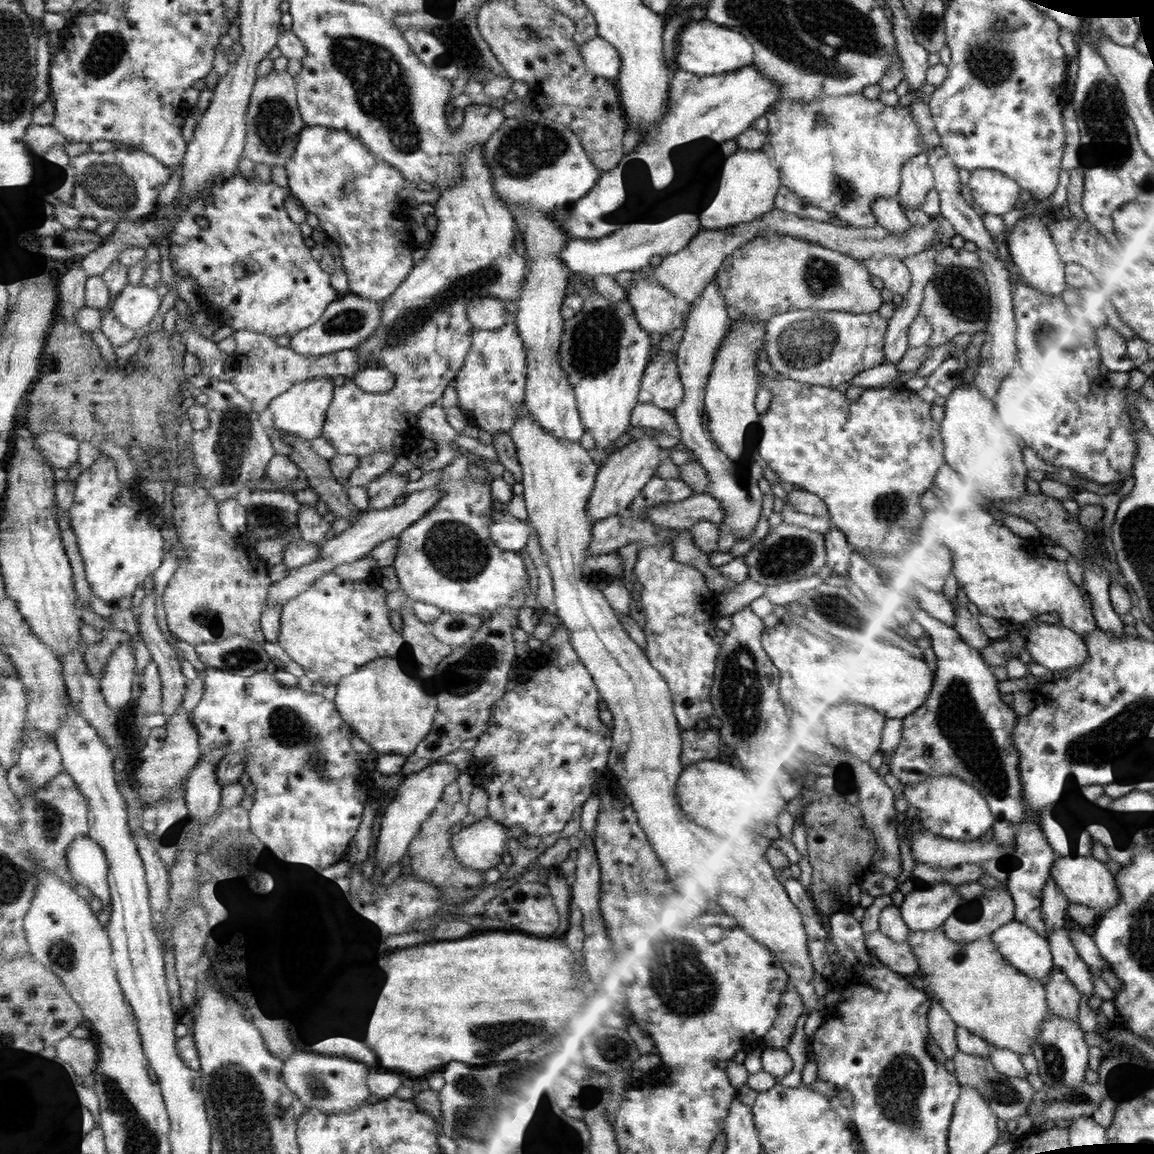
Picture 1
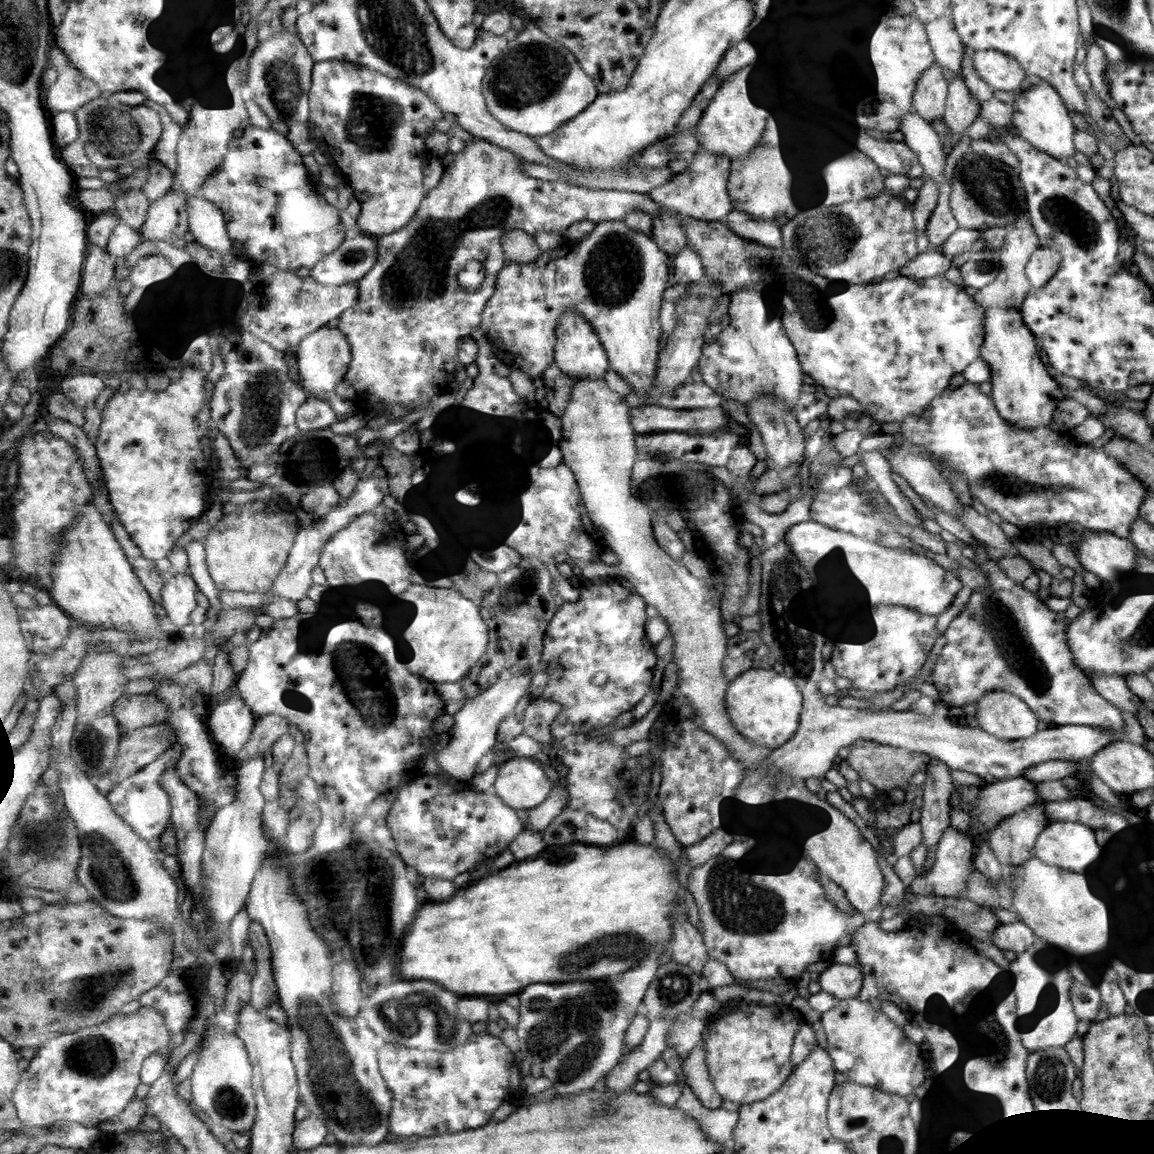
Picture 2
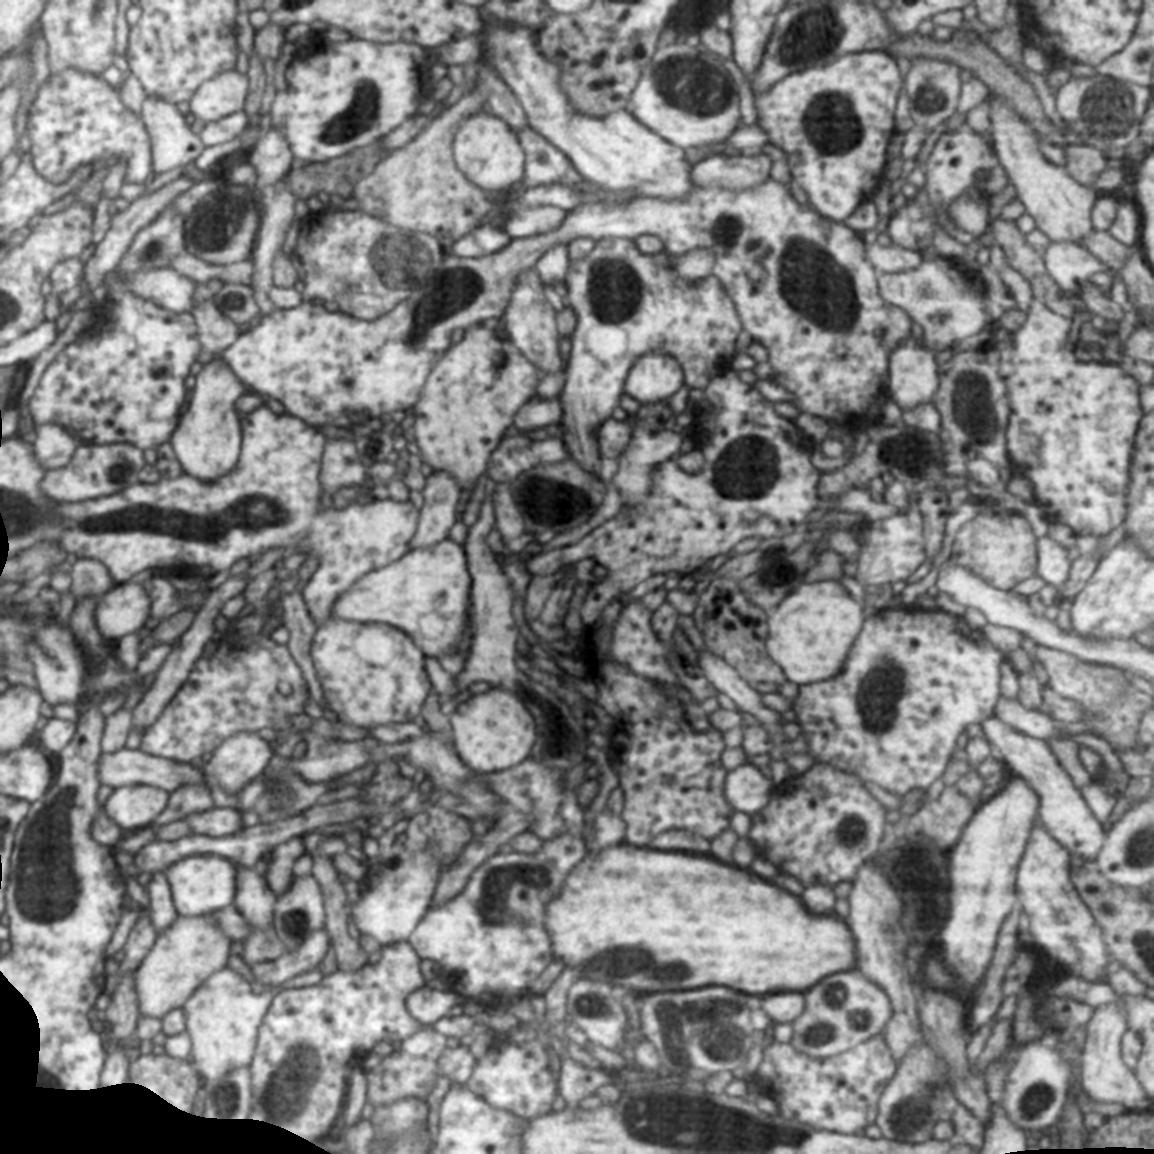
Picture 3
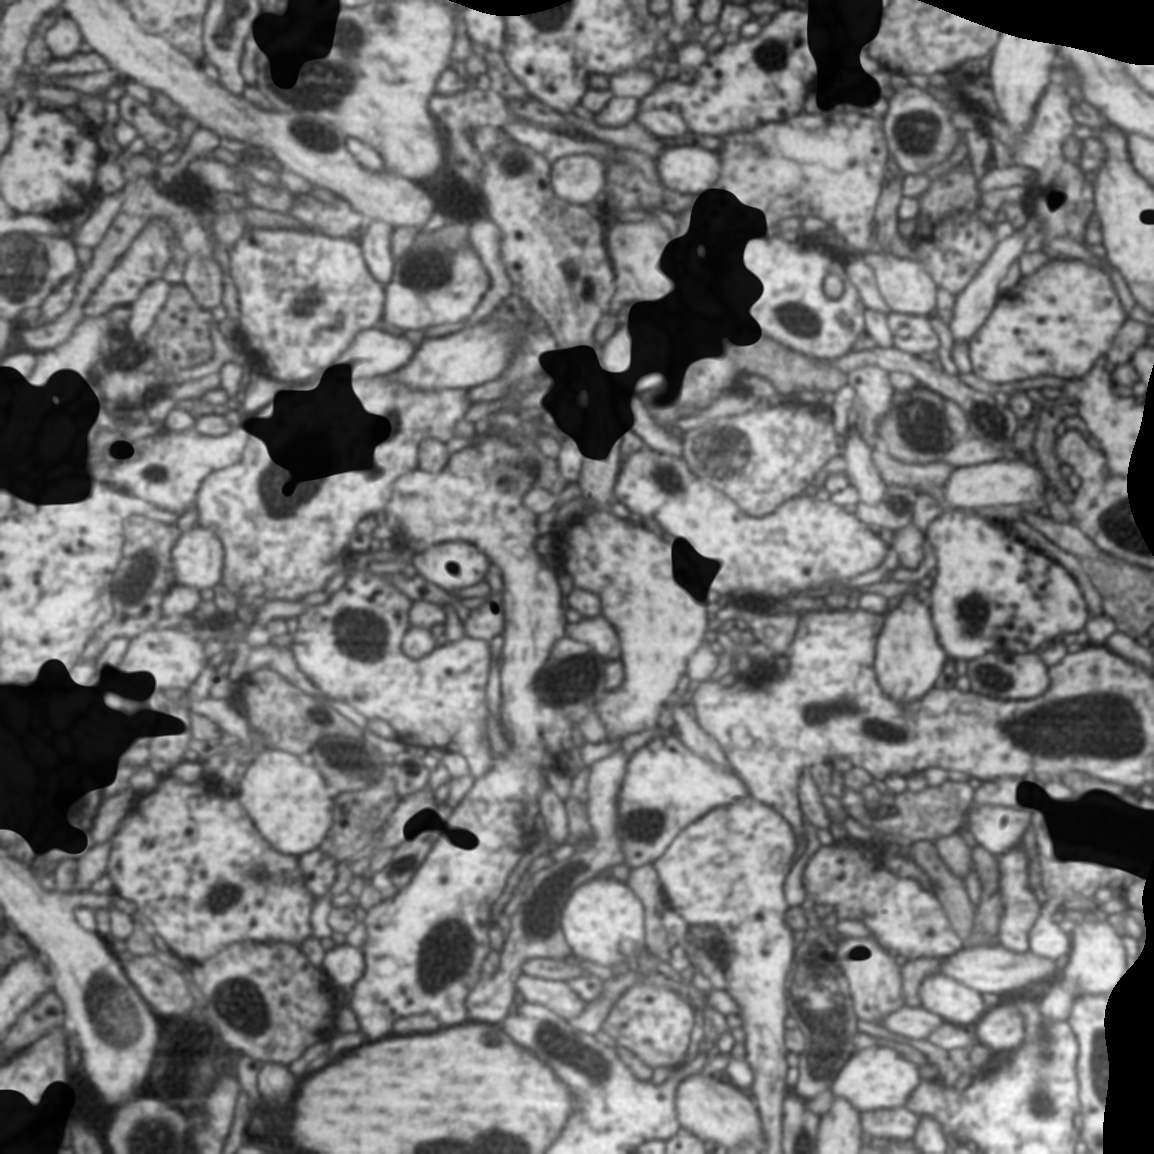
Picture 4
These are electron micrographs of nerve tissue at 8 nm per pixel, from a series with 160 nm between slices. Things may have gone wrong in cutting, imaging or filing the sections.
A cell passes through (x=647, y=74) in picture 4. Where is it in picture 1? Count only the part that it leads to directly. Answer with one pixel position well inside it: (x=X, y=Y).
(x=813, y=33)

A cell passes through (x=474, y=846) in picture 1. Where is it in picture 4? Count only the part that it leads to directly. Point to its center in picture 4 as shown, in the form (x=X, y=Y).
(x=347, y=965)

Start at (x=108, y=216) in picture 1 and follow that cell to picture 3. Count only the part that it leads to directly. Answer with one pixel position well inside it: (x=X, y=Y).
(x=1105, y=112)

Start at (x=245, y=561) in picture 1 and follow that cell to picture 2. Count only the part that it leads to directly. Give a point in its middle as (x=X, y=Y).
(x=246, y=551)

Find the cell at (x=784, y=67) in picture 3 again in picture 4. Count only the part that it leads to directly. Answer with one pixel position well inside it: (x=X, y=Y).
(x=331, y=215)

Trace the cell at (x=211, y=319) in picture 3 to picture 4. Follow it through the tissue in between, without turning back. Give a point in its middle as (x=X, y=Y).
(x=907, y=542)

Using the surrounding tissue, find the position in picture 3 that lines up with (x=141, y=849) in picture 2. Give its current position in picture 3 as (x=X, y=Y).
(x=1116, y=828)

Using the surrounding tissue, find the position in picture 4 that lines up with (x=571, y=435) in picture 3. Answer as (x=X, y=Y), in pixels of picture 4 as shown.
(x=545, y=618)

